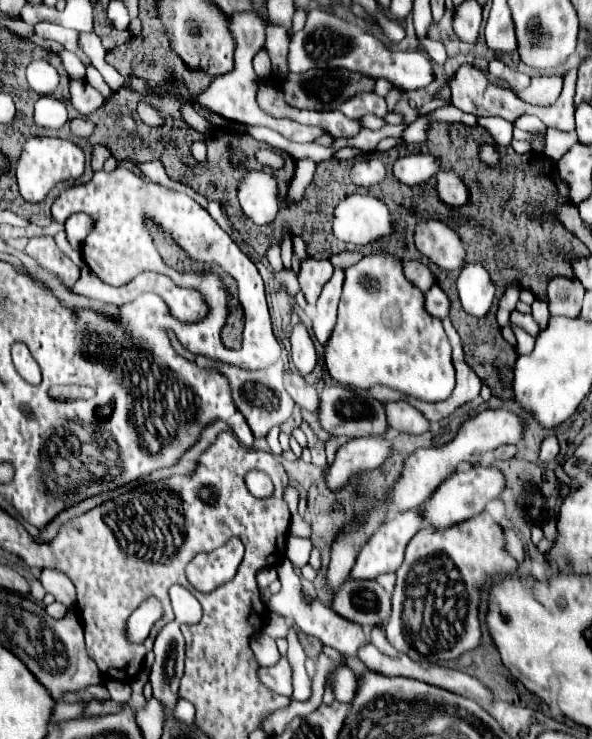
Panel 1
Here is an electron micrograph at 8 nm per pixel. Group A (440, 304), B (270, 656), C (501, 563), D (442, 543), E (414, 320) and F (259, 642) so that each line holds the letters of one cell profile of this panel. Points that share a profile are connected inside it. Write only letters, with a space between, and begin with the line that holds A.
A
B F
C D
E

